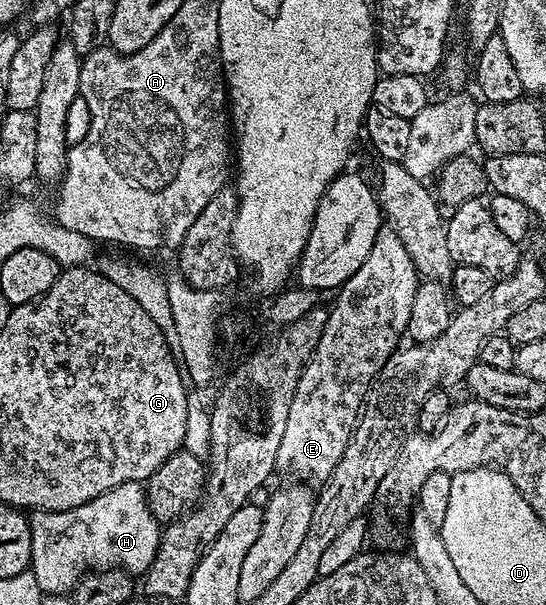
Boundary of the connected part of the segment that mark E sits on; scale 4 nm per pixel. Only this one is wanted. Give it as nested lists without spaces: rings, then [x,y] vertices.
[[[391,225],[381,226],[378,237],[374,237],[370,257],[366,257],[358,273],[354,273],[354,277],[347,279],[339,288],[335,296],[336,304],[331,304],[328,313],[326,329],[322,331],[322,337],[294,389],[290,414],[286,417],[286,430],[282,433],[282,445],[278,445],[277,472],[289,471],[300,481],[323,481],[331,477],[338,461],[342,461],[342,455],[346,453],[346,445],[350,445],[350,437],[356,431],[356,422],[360,420],[372,382],[382,365],[386,365],[388,358],[401,346],[410,321],[410,307],[414,305],[414,293],[420,282],[422,280],[416,274],[414,261],[410,259],[406,245],[402,245],[402,237],[398,237]]]

